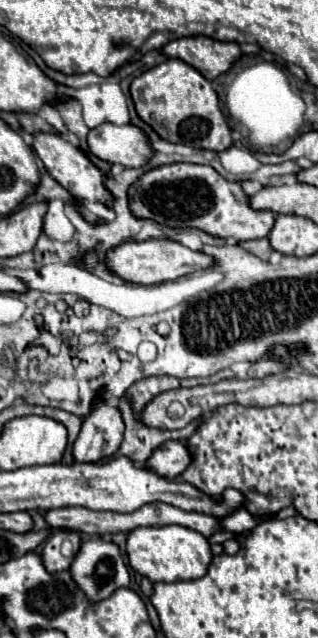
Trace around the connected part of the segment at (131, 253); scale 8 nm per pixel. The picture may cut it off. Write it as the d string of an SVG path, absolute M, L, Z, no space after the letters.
M143 240L143 242L129 242L125 246L119 246L117 250L111 250L107 254L107 266L117 276L121 276L127 282L133 284L159 284L167 280L177 280L181 276L207 270L215 264L215 260L209 254L193 252L187 246L173 242L173 240Z

